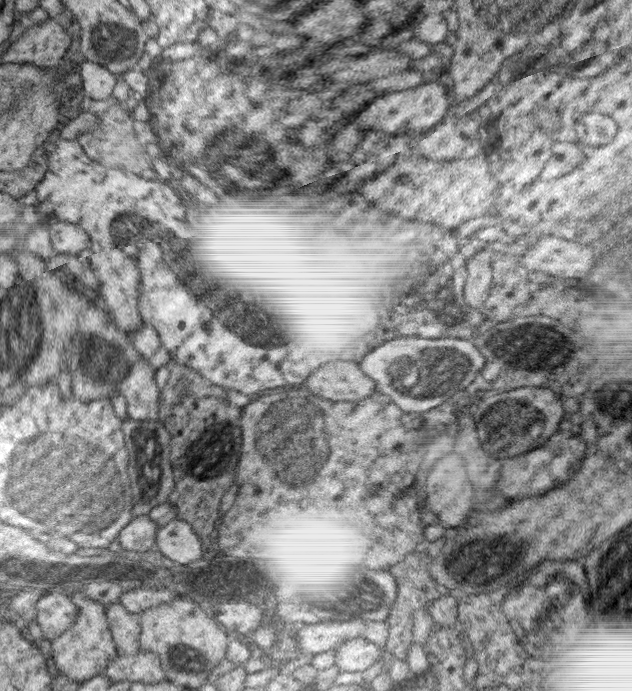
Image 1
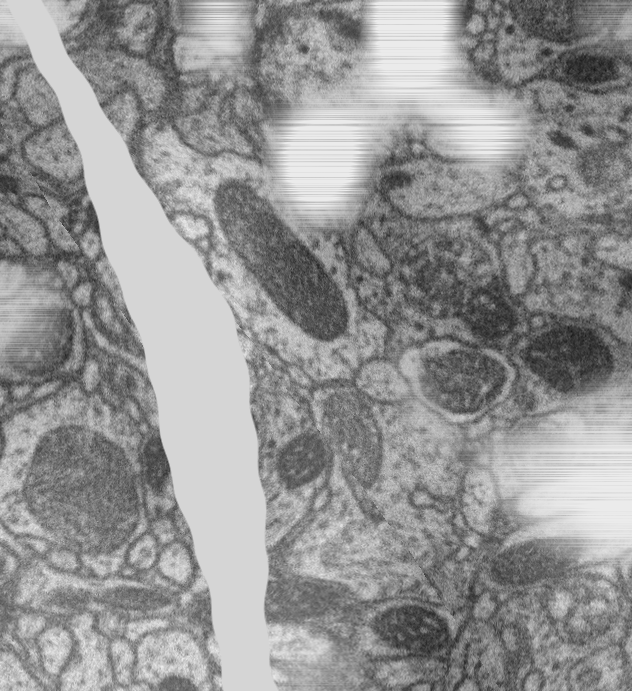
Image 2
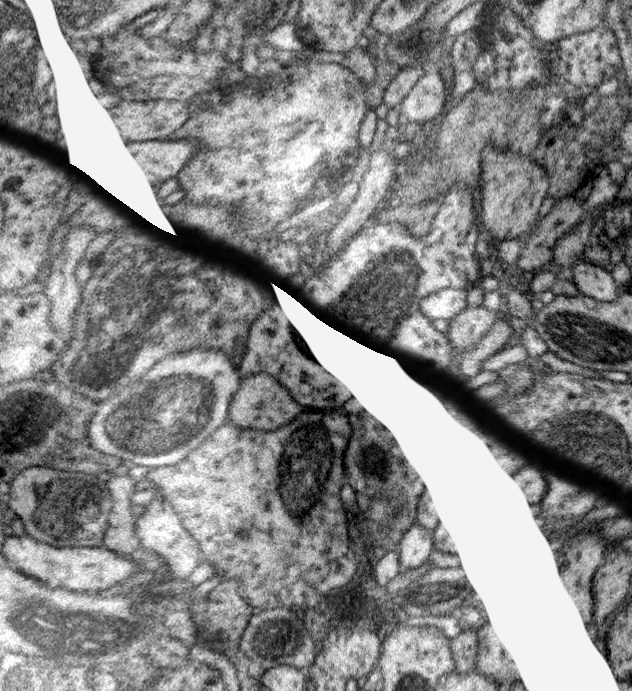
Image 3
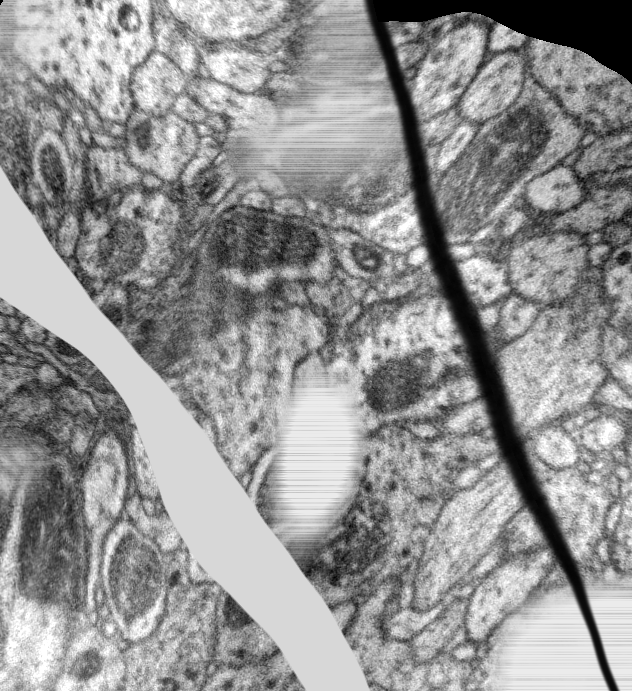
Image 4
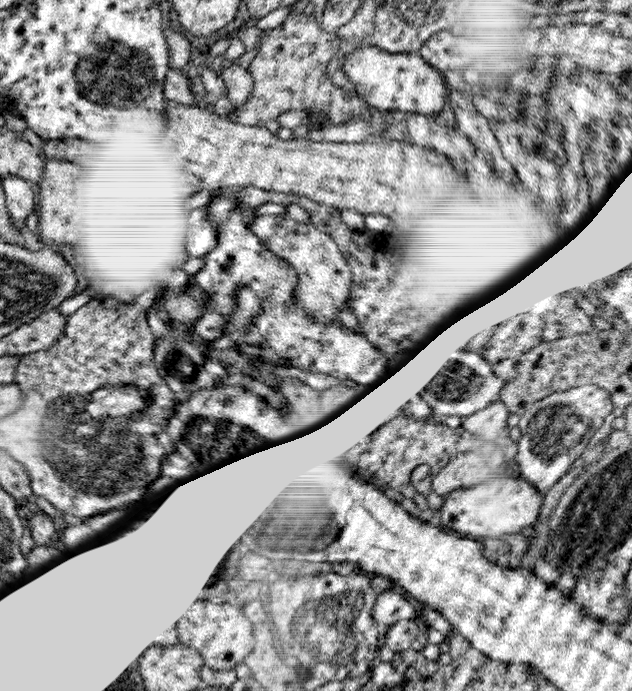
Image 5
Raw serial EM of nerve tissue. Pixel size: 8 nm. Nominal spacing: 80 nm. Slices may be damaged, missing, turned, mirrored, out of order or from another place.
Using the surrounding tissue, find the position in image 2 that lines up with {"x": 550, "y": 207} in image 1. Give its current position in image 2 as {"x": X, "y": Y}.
{"x": 586, "y": 199}

